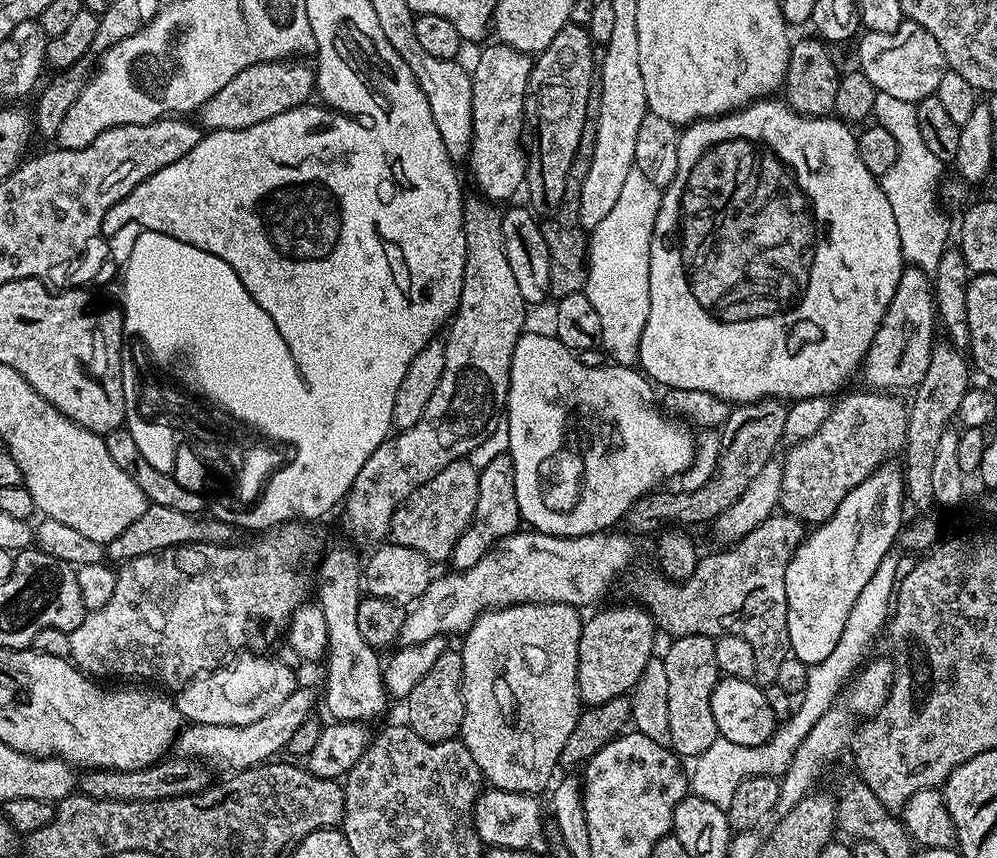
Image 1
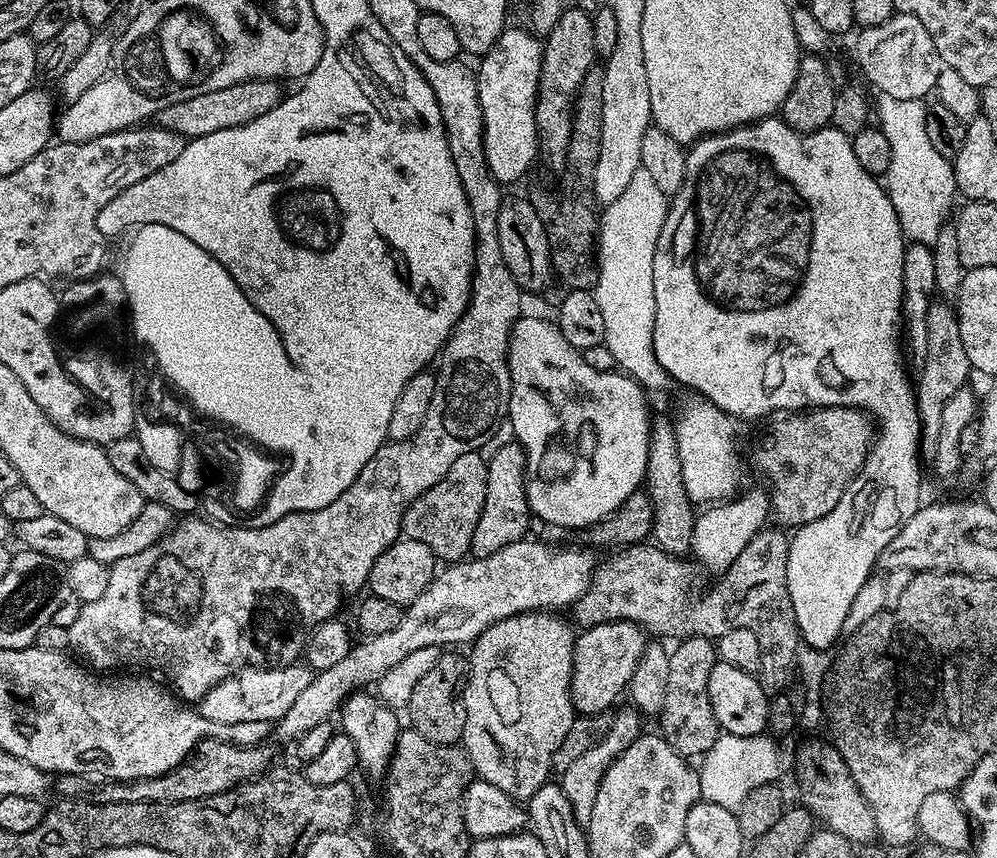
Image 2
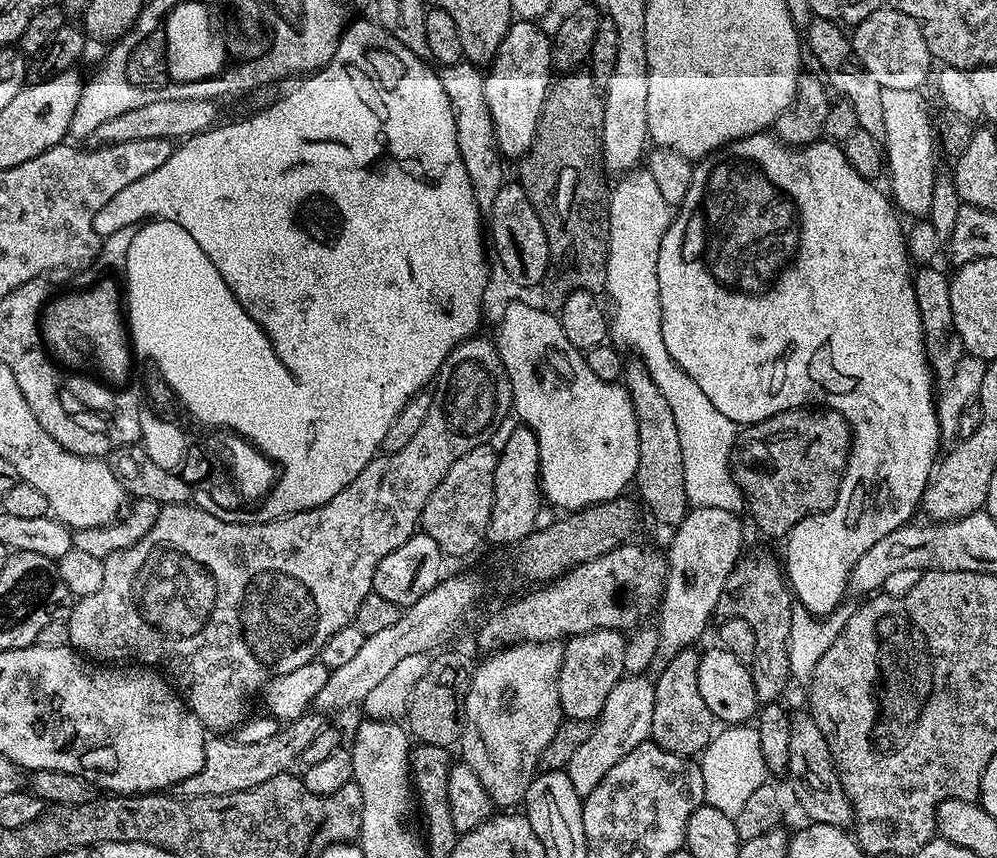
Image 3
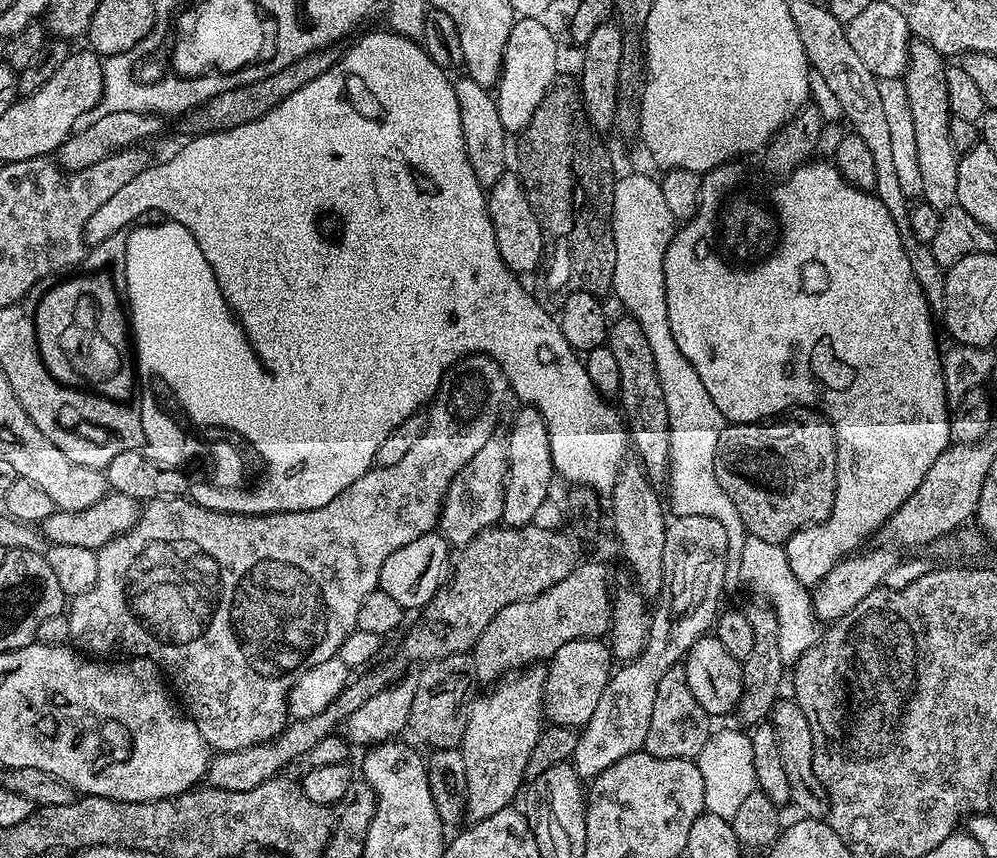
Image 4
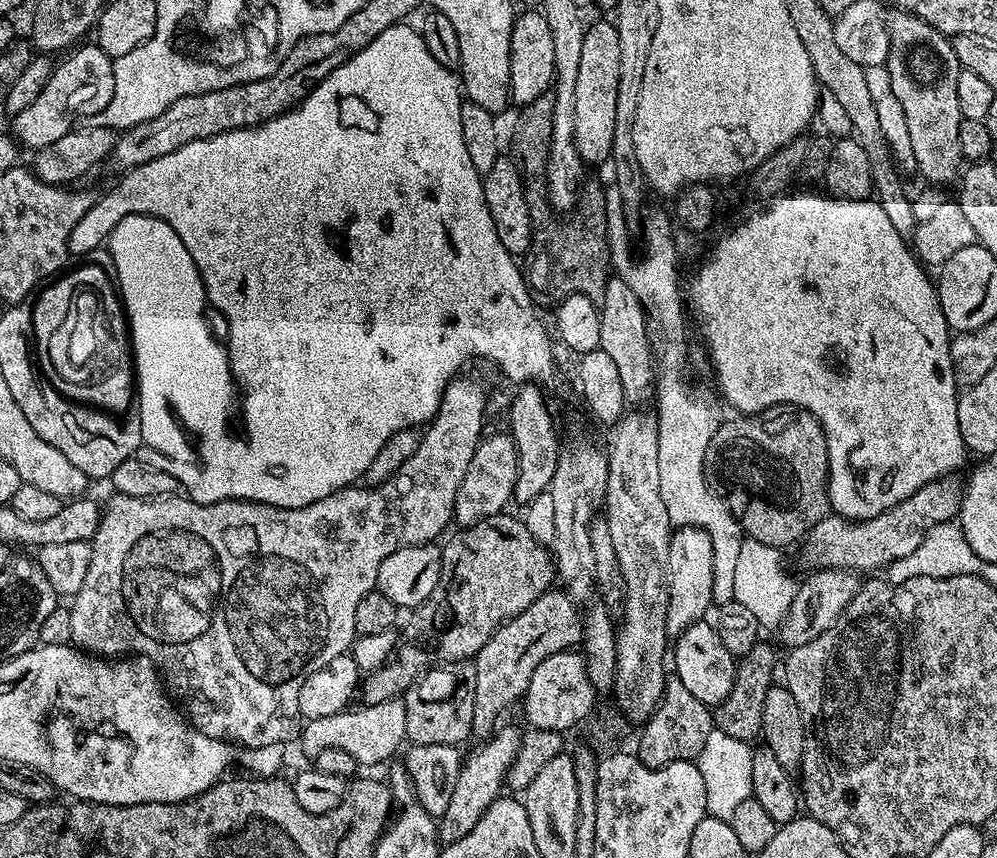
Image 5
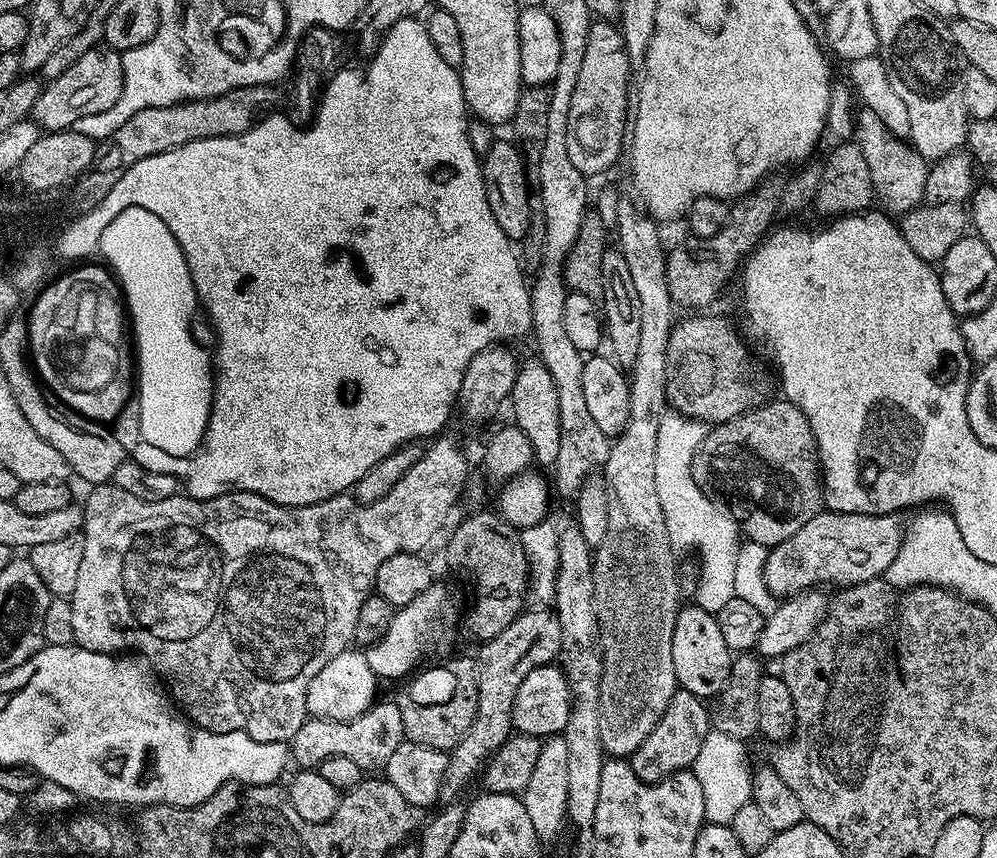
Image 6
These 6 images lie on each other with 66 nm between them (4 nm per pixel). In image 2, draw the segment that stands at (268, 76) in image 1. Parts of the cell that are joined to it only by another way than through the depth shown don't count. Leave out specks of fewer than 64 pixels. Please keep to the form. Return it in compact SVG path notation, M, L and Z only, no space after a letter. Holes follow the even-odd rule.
M243 80L234 86L226 86L222 90L210 90L206 94L198 94L194 98L186 98L182 102L174 102L158 113L159 127L174 130L185 138L195 138L206 134L218 134L218 130L230 130L234 126L246 126L246 122L254 122L254 118L262 118L282 99L281 85L275 80Z

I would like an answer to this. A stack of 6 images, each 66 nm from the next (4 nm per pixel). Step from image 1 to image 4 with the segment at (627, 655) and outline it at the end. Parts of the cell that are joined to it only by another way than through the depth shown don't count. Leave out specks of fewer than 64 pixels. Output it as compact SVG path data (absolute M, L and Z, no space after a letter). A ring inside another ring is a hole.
M589 638L586 640L575 640L566 642L547 661L544 673L544 715L553 725L561 728L575 728L577 730L584 727L586 722L590 722L590 717L594 714L599 700L602 698L602 690L606 690L606 682L612 677L614 671L614 657L612 649L603 639Z

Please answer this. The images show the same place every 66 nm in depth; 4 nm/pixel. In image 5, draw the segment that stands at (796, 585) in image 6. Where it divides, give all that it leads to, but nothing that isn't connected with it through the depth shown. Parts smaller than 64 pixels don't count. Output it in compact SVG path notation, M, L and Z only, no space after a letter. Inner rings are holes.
M951 475L941 476L922 486L910 498L898 502L890 510L878 514L873 520L846 520L829 514L806 533L799 545L800 556L808 570L840 568L843 572L876 574L888 565L914 554L922 544L922 538L934 526L955 521L960 515L960 503L964 497L961 481Z

